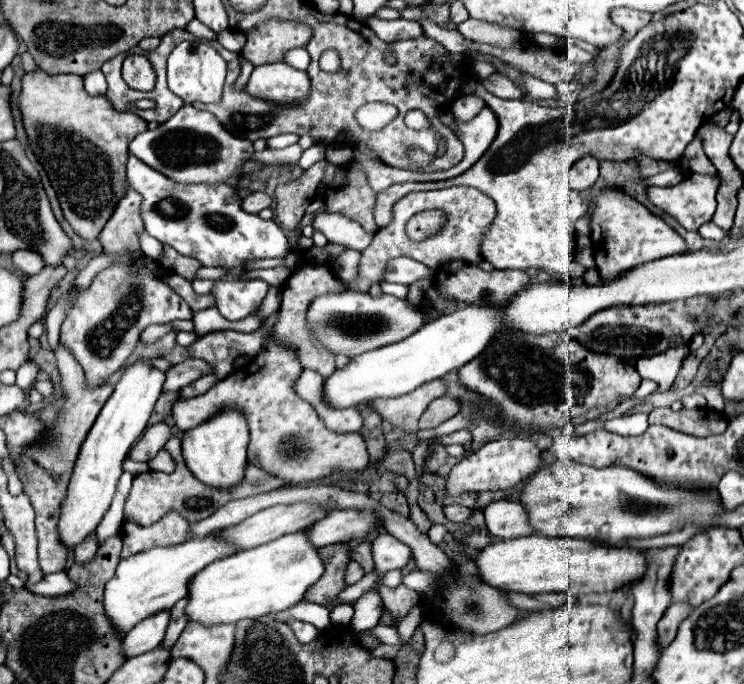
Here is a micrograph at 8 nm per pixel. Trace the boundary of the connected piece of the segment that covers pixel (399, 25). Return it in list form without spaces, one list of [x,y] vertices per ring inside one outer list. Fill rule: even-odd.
[[[374,16],[366,18],[364,24],[368,24],[376,36],[384,42],[396,42],[396,40],[406,40],[406,38],[416,38],[416,36],[422,36],[422,28],[418,22],[410,22],[410,20],[404,20],[404,18],[398,18],[398,20],[378,20]]]

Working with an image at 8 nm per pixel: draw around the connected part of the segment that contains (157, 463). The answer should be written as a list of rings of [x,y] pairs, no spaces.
[[[160,450],[152,460],[148,460],[150,470],[162,470],[162,472],[172,472],[176,468],[174,458],[170,456],[168,450]]]

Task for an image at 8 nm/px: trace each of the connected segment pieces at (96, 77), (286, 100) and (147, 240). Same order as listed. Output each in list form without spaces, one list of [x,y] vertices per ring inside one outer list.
[[[98,70],[98,72],[92,72],[92,74],[86,74],[84,76],[84,88],[90,96],[104,96],[106,94],[106,80],[104,80],[104,74]]]
[[[284,62],[266,64],[254,68],[246,92],[278,106],[302,106],[310,96],[310,78]]]
[[[142,232],[138,238],[140,238],[140,250],[142,250],[148,258],[152,258],[152,260],[160,258],[160,252],[162,252],[162,244],[160,244],[160,242],[156,242],[154,238],[150,238],[146,232]]]

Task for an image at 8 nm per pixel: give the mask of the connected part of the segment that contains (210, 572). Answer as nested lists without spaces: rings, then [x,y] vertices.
[[[302,532],[286,534],[266,546],[242,550],[202,568],[188,584],[186,618],[202,626],[216,626],[286,610],[302,600],[306,588],[312,586],[322,572],[324,564],[318,550],[306,536]]]

